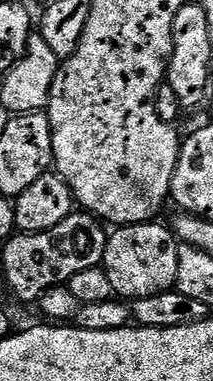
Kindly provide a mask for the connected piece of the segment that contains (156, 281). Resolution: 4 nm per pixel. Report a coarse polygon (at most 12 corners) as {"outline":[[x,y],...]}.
{"outline":[[158,220],[119,226],[101,267],[122,300],[176,280],[180,242]]}

